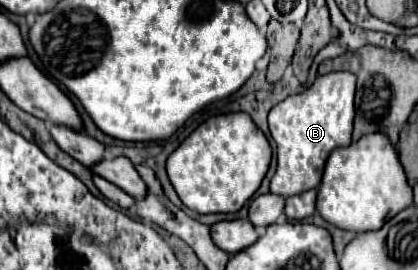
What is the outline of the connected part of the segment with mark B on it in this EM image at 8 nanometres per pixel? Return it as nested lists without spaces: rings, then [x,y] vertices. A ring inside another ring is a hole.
[[[328,72],[312,86],[278,102],[268,114],[268,126],[278,146],[278,168],[270,182],[270,192],[294,196],[318,188],[324,164],[334,148],[350,146],[354,122],[356,76],[352,72]]]

